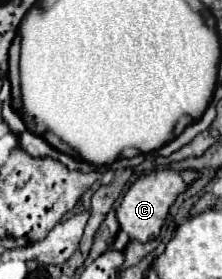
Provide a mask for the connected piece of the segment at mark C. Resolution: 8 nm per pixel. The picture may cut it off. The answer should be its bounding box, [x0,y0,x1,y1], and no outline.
[117,170,187,242]

